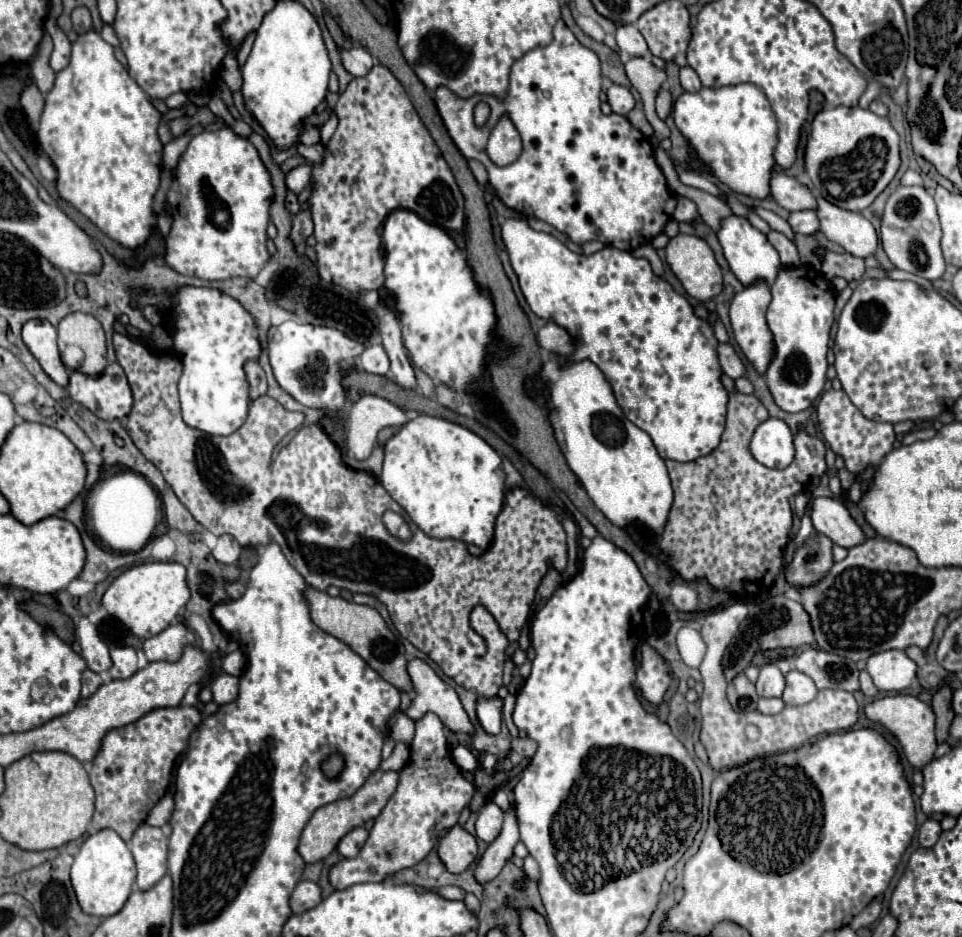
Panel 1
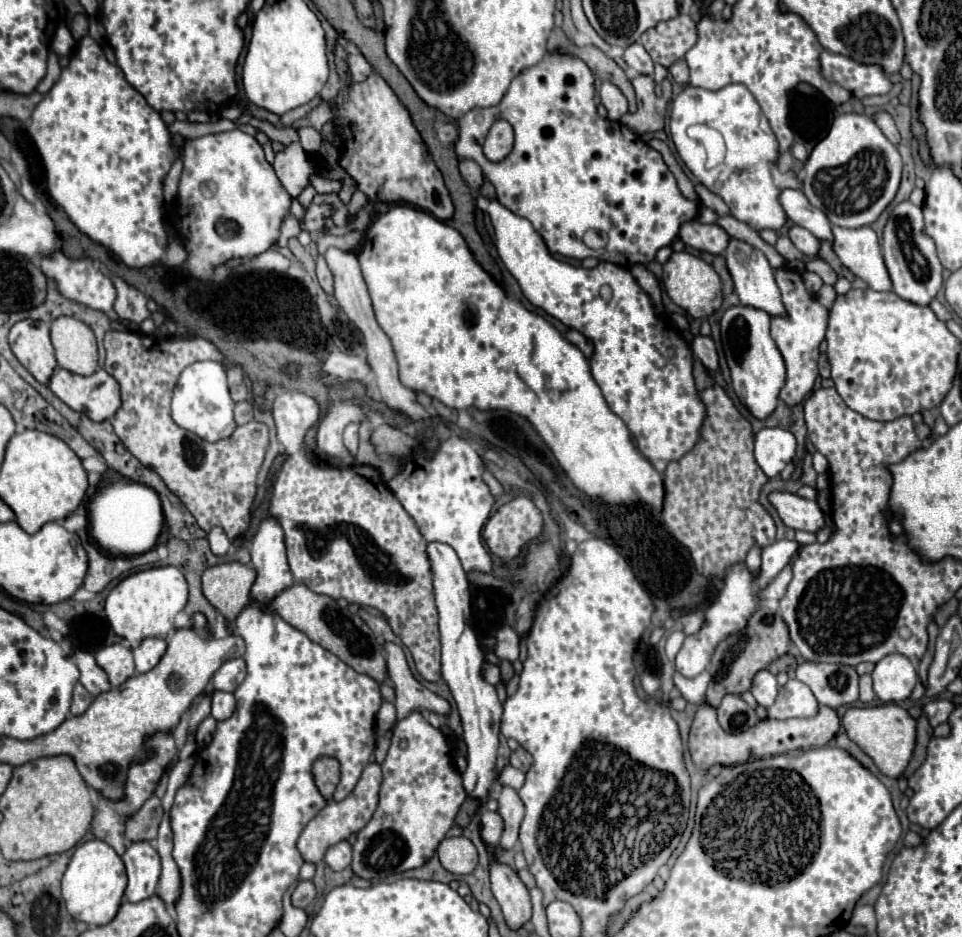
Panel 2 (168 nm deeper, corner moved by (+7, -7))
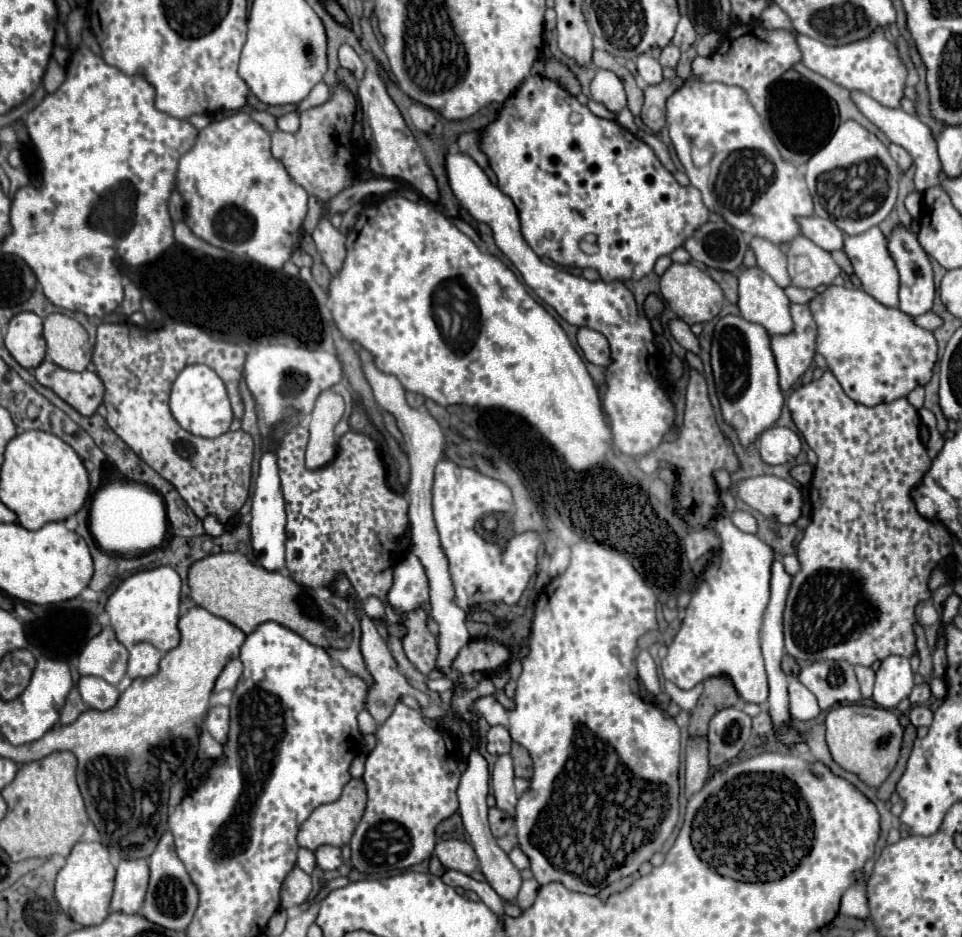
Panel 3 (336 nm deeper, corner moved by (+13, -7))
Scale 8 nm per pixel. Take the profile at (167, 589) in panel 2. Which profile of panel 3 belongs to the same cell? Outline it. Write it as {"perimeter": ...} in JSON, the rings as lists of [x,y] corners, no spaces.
{"perimeter":[[[156,567],[148,571],[140,571],[130,575],[108,599],[106,603],[106,613],[110,615],[110,625],[126,647],[132,647],[136,643],[152,643],[160,651],[170,651],[180,643],[180,631],[178,631],[178,619],[180,619],[180,577],[172,567]]]}

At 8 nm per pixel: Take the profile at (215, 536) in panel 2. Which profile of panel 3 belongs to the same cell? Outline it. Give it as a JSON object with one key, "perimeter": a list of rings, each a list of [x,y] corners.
{"perimeter":[[[206,515],[206,517],[204,517],[204,529],[206,529],[206,533],[212,535],[212,537],[218,537],[218,535],[224,533],[224,525],[222,525],[214,515]]]}

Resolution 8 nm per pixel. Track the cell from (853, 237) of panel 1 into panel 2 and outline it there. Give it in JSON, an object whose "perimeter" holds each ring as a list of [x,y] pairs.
{"perimeter":[[[832,227],[832,249],[856,277],[864,279],[876,291],[888,291],[892,287],[884,259],[880,255],[878,237],[870,227],[846,229]]]}

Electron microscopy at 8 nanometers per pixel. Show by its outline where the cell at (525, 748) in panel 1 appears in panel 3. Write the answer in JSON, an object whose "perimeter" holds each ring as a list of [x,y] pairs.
{"perimeter":[[[512,743],[512,759],[514,759],[514,771],[516,777],[524,777],[524,779],[532,779],[532,759],[528,755],[528,751],[524,747],[520,747],[520,743]]]}

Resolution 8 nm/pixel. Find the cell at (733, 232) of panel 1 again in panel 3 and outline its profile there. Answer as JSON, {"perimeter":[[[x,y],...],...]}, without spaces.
{"perimeter":[[[740,267],[738,269],[738,309],[742,313],[742,317],[750,323],[758,323],[762,325],[768,335],[786,335],[792,331],[792,317],[790,317],[790,301],[784,293],[782,287],[778,287],[770,275],[766,275],[764,271],[760,271],[758,267],[754,269],[746,269],[746,267]]]}

